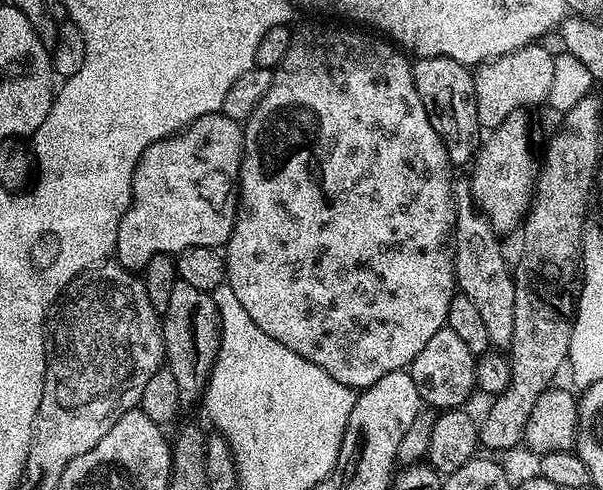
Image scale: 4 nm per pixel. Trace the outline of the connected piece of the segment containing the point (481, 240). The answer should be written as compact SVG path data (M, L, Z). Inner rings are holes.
M456 179L453 184L453 195L455 198L455 234L453 237L453 247L455 249L455 282L458 288L458 291L462 293L462 295L467 296L473 302L473 307L476 308L480 314L481 319L485 322L485 331L489 334L489 342L491 343L491 348L495 350L507 350L510 349L511 343L513 342L513 294L515 293L515 278L512 272L512 269L507 268L507 260L503 257L503 248L499 245L499 240L497 237L496 229L491 227L491 223L486 220L479 211L478 208L475 207L475 201L471 198L471 186L470 183L466 179L459 180Z

